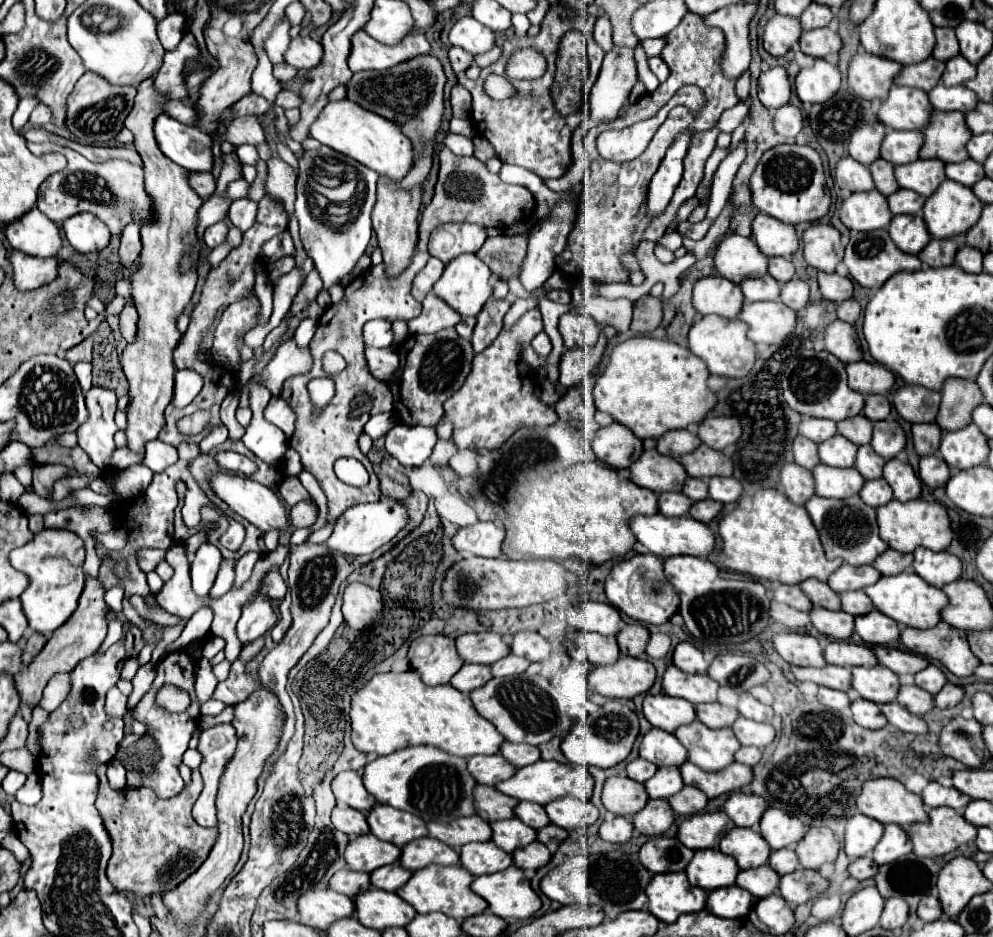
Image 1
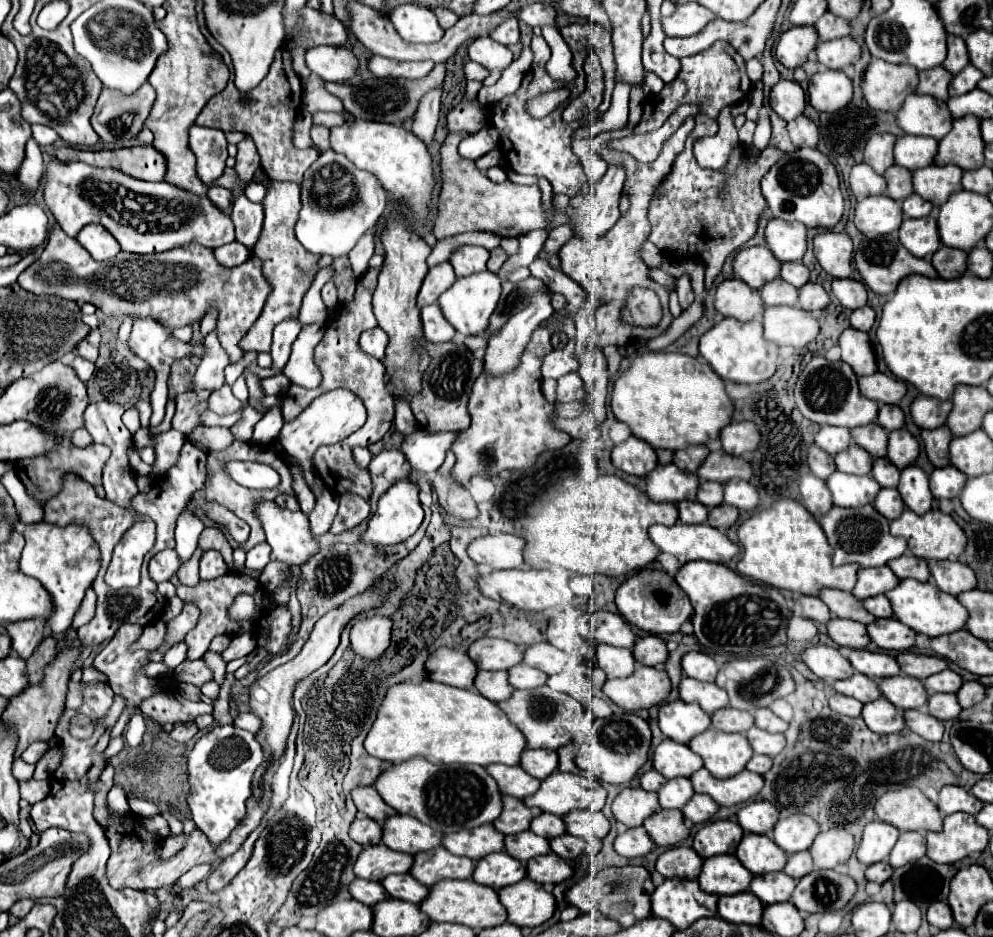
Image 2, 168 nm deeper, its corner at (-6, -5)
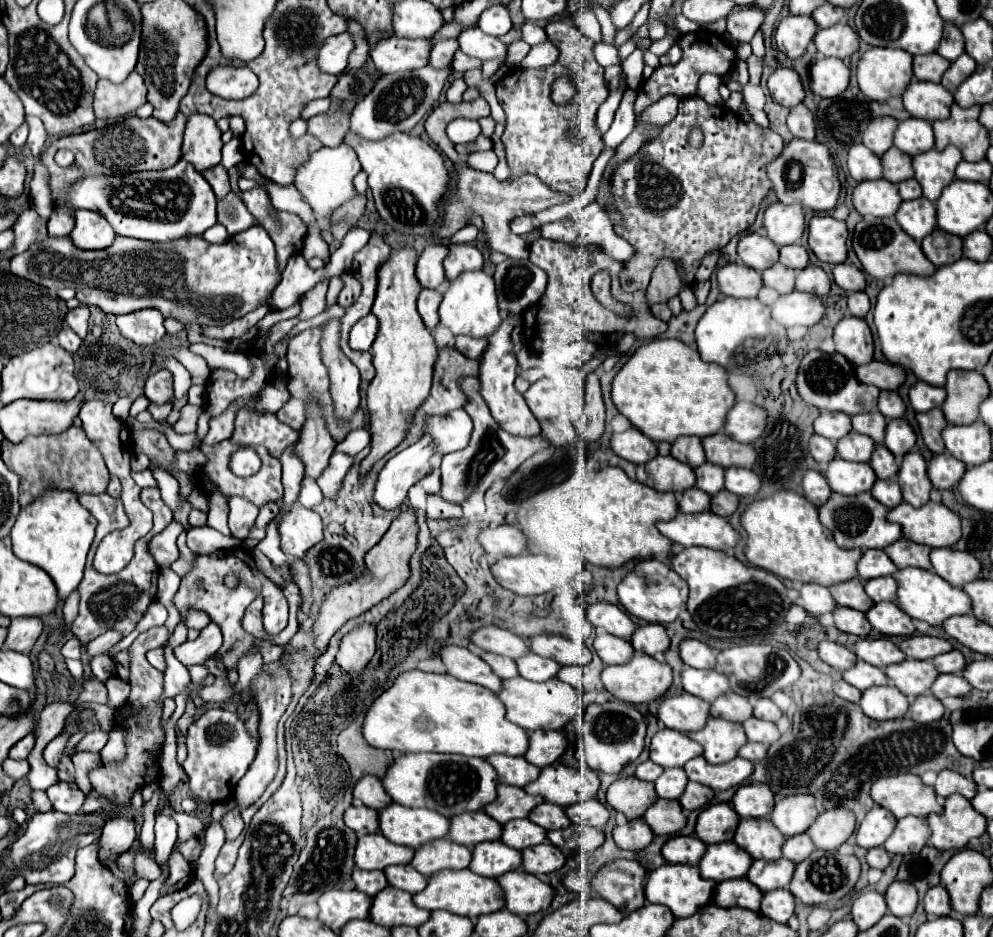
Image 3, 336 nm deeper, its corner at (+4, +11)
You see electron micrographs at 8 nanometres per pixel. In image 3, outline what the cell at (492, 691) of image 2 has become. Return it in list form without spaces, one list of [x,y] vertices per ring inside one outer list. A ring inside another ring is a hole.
[[[486,652],[486,654],[482,654],[482,660],[484,660],[484,662],[492,668],[492,672],[494,672],[496,676],[500,676],[502,680],[518,676],[518,672],[516,672],[516,664],[514,664],[512,658],[506,658],[506,656],[498,656],[498,654],[490,654],[490,652]]]

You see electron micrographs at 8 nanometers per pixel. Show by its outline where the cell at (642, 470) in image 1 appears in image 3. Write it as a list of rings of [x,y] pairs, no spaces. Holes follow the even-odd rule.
[[[656,456],[646,464],[648,486],[658,492],[684,492],[694,486],[696,476],[692,466],[674,460],[672,456]]]

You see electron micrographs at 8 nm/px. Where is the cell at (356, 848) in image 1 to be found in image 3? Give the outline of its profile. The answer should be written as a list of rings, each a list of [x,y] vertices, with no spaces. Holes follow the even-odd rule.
[[[366,834],[356,844],[356,866],[362,870],[384,870],[390,864],[408,864],[414,856],[412,848],[388,844],[380,834]]]

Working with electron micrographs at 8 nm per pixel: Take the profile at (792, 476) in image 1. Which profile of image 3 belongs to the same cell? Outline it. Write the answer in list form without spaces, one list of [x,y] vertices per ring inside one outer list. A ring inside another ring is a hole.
[[[806,470],[802,476],[802,488],[804,488],[804,496],[814,504],[820,506],[824,504],[824,500],[828,500],[828,496],[832,494],[832,490],[828,488],[828,482],[824,480],[824,476],[816,470]]]

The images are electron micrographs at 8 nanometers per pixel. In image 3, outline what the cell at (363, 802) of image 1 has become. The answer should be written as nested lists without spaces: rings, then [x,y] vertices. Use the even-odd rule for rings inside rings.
[[[362,776],[356,786],[354,786],[354,798],[360,800],[364,806],[380,810],[388,804],[392,804],[392,798],[386,794],[386,790],[382,788],[380,778],[376,776]]]

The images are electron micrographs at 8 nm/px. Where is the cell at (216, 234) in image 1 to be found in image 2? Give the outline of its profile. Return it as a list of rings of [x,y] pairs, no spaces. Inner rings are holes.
[[[58,160],[46,166],[46,178],[46,206],[70,238],[76,238],[86,224],[98,222],[118,240],[122,250],[134,254],[166,252],[192,242],[210,248],[234,242],[230,216],[218,210],[208,196],[182,192],[182,188],[174,188],[174,184],[144,182],[118,170],[102,170],[84,162],[62,164]],[[192,206],[200,206],[194,216]]]

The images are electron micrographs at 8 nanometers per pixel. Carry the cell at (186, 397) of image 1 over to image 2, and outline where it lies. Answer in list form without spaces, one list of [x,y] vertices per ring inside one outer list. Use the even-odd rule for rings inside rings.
[[[210,332],[204,338],[204,356],[192,378],[192,388],[218,390],[224,384],[224,368],[230,364],[230,356],[220,346],[216,332]]]

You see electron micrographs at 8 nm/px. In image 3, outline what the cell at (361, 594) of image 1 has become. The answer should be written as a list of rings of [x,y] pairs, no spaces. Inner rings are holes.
[[[360,624],[342,638],[336,662],[346,672],[360,672],[374,656],[374,650],[376,650],[376,628],[372,624]]]

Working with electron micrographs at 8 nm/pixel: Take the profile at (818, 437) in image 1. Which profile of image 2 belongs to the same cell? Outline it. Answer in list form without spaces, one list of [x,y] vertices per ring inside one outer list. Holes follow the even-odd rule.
[[[822,426],[820,432],[816,434],[816,444],[826,450],[828,454],[838,454],[846,450],[852,444],[852,436],[848,428],[838,428],[838,426]]]

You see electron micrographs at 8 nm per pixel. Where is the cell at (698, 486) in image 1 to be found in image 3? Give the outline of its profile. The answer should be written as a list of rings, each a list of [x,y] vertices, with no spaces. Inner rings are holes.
[[[702,464],[696,468],[696,488],[714,496],[724,488],[724,468],[716,464]]]

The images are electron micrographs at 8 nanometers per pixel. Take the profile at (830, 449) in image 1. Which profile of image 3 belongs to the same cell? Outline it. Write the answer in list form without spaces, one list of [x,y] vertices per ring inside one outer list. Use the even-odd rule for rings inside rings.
[[[854,430],[836,442],[836,454],[850,462],[868,462],[872,448],[874,448],[874,440]]]

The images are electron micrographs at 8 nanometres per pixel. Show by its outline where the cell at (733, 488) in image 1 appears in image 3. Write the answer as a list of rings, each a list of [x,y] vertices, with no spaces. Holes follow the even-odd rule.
[[[726,468],[724,488],[738,496],[754,496],[760,490],[760,478],[748,468]]]

